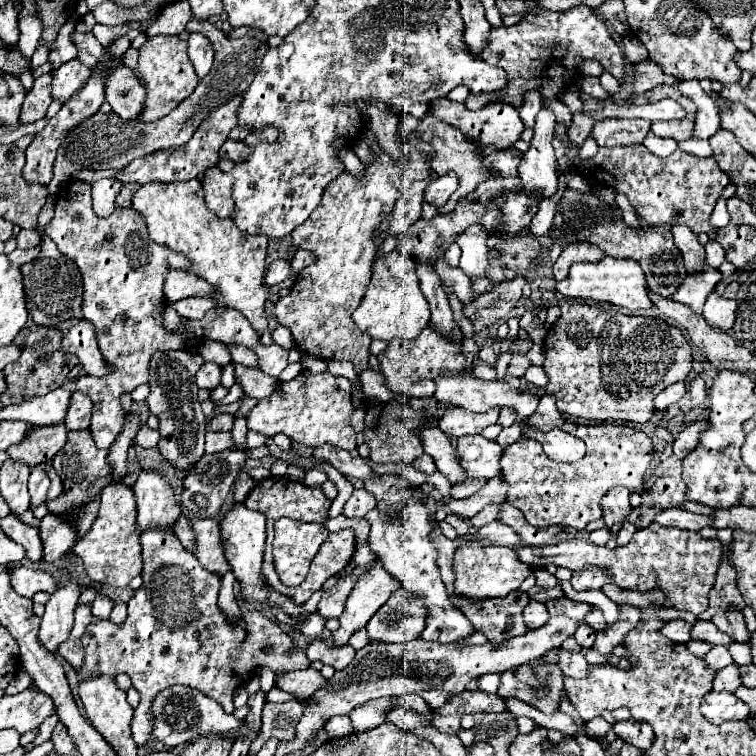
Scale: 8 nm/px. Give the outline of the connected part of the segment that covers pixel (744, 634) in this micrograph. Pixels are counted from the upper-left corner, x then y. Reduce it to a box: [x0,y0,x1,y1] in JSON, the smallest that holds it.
[711,607,749,641]

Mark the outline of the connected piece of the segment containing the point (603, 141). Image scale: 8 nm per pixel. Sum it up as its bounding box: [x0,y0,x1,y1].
[591,119,651,147]

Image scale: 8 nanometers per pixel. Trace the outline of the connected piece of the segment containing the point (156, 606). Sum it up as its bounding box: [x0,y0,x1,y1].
[77,531,311,747]

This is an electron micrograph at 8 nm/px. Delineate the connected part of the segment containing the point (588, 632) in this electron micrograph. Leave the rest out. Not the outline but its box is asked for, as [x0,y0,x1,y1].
[573,623,595,649]

